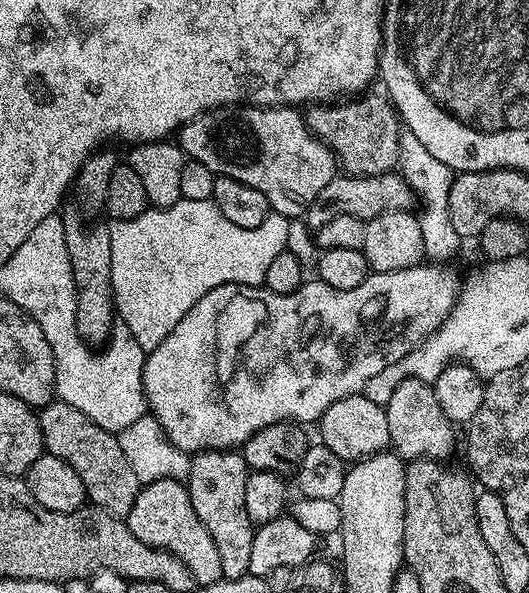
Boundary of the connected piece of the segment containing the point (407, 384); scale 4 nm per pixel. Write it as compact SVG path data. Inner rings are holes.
M405 377L385 408L389 419L390 448L404 462L448 460L447 456L455 449L456 426L447 418L445 411L441 411L441 403L437 403L437 395L428 382Z

